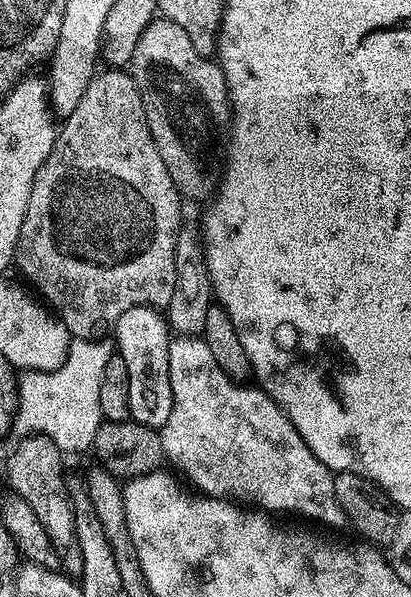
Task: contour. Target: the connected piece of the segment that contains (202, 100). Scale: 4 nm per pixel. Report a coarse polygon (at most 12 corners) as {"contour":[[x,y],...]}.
{"contour":[[155,17],[128,64],[183,200],[224,178],[221,66]]}

